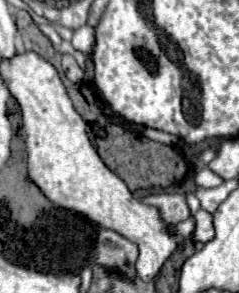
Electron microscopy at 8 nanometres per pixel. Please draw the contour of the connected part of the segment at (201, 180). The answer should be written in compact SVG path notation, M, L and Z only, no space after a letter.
M201 169L201 171L197 171L197 175L195 175L195 183L199 185L199 187L205 187L205 189L213 189L213 187L219 187L221 183L223 183L223 179L217 175L217 173L213 173L211 169Z

